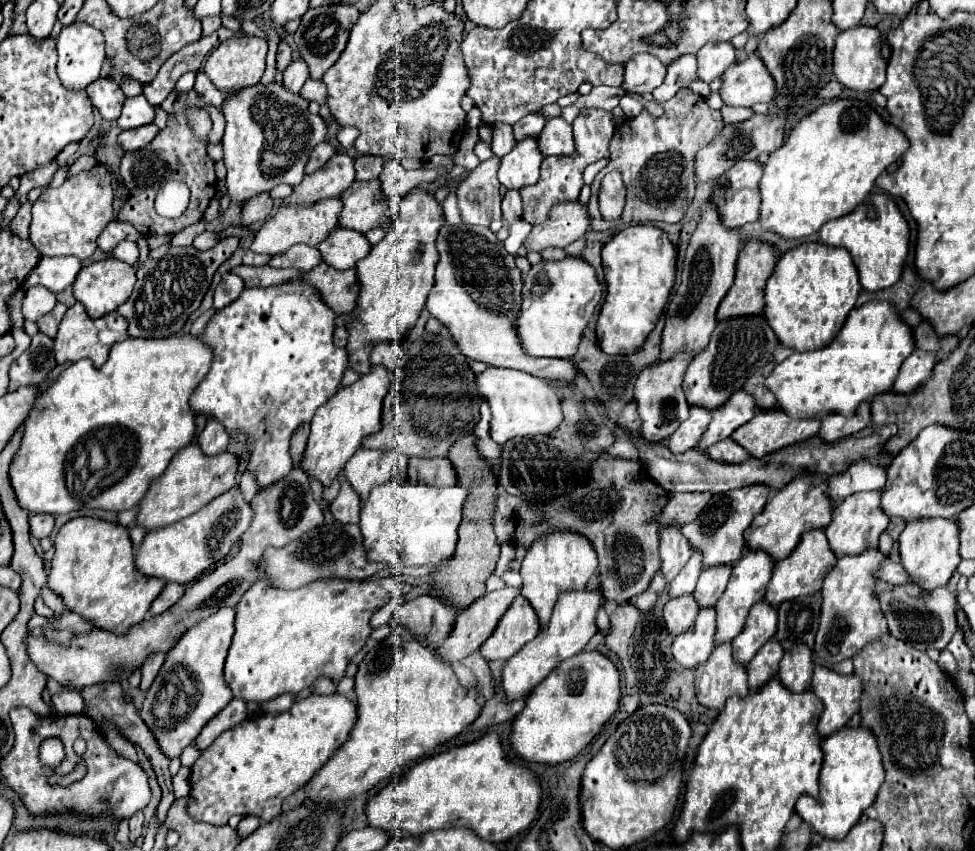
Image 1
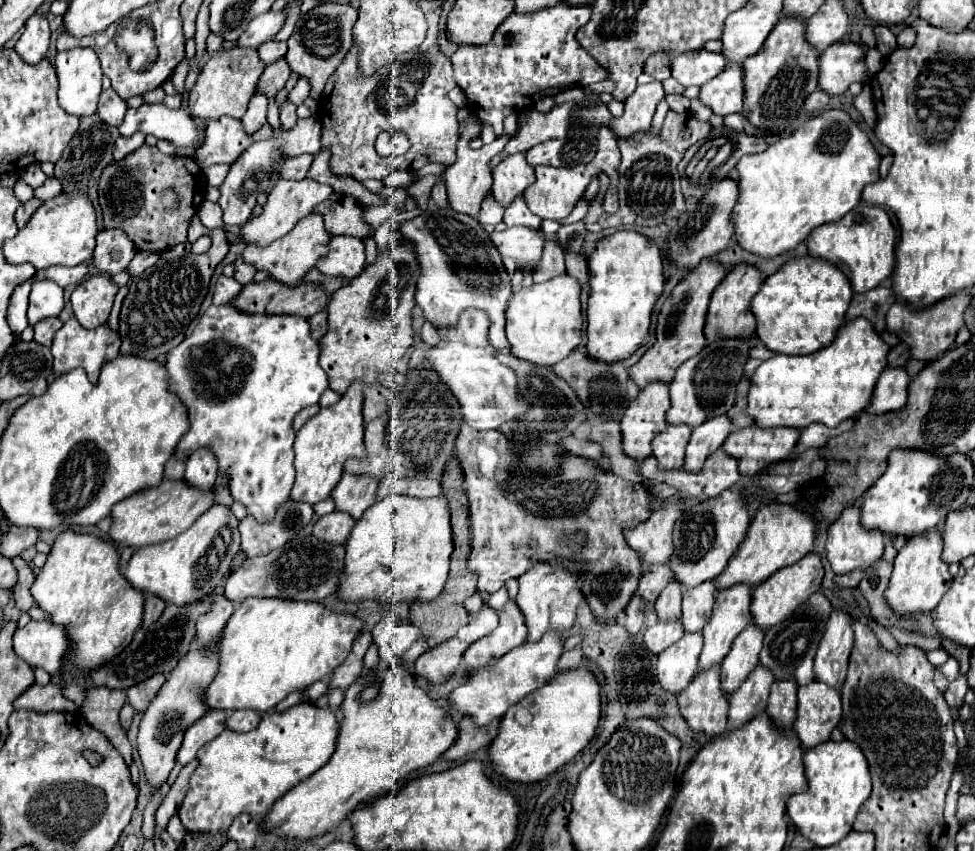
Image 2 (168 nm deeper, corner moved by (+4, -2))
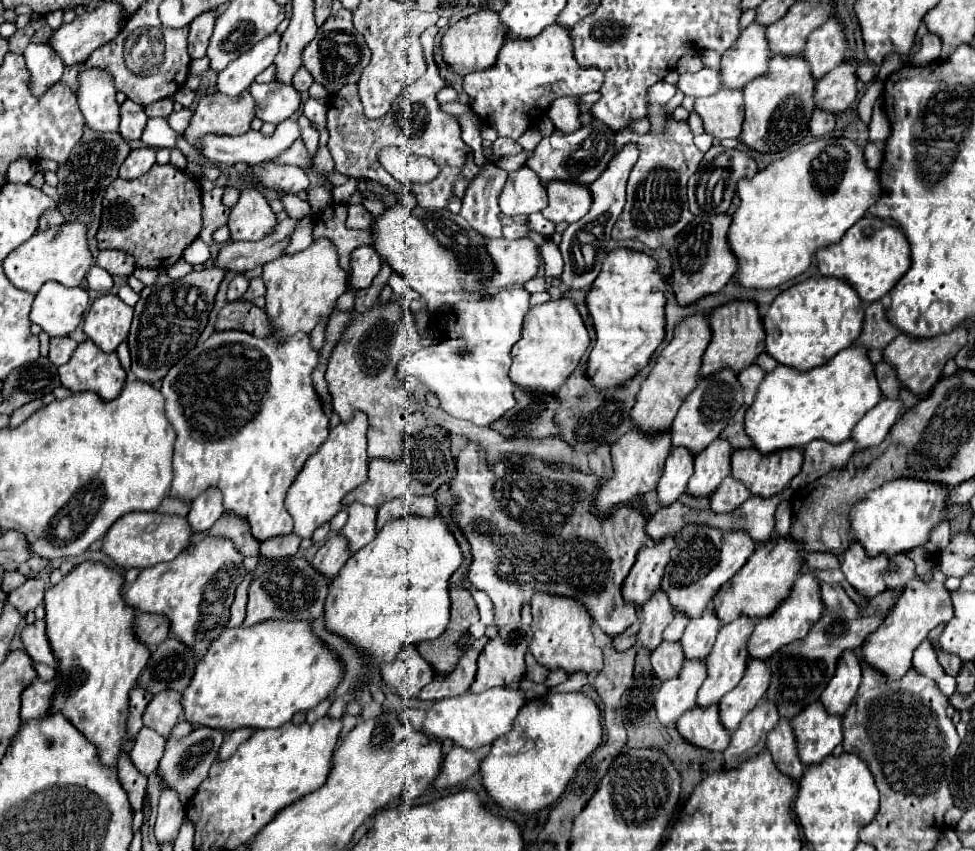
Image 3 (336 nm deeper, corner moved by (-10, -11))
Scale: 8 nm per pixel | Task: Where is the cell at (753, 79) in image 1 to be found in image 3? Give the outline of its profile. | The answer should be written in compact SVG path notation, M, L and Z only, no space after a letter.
M721 89L715 95L695 99L695 111L701 115L705 133L715 139L739 137L743 127L743 91Z

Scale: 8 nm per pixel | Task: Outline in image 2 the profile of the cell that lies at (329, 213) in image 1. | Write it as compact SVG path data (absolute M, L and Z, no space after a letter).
M309 214L303 218L289 234L279 238L267 248L257 248L257 246L247 246L243 252L243 262L253 264L257 270L263 270L269 274L269 278L275 278L277 282L283 282L287 286L299 286L307 272L317 266L317 262L327 254L327 244L329 244L329 234L323 228L321 214Z

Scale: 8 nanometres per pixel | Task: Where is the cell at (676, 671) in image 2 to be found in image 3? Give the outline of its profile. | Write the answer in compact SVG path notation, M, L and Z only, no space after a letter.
M685 659L681 675L669 679L661 685L655 695L657 717L663 725L675 723L685 711L693 709L697 703L697 691L707 677L705 663L699 659Z

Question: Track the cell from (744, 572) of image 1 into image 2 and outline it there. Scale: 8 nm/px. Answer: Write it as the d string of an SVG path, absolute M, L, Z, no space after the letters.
M737 584L731 586L727 590L721 590L715 596L715 604L713 604L713 616L707 622L707 626L703 628L703 650L699 656L699 670L707 670L713 664L721 664L723 658L729 654L733 640L743 632L745 626L749 626L749 602L751 602L751 586L747 584Z

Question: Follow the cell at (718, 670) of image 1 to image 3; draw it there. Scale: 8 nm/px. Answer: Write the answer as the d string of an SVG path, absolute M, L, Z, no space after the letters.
M717 705L693 707L685 715L681 715L681 719L677 721L677 729L689 743L711 751L723 751L731 739L719 719Z

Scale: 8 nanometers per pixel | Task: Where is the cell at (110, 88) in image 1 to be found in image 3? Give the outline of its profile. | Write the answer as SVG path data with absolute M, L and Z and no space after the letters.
M125 101L121 105L121 125L119 125L119 133L123 135L123 139L139 139L141 131L145 129L147 123L147 115L143 111L141 105L133 103L133 101Z

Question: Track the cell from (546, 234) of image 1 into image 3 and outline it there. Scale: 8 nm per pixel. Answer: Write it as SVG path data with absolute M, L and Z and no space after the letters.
M521 237L521 239L515 239L515 241L509 241L509 239L489 239L487 241L487 251L497 267L497 275L491 277L489 287L507 287L507 285L513 285L513 283L525 283L529 279L533 279L537 273L539 273L539 247L537 243L533 243L531 239L527 237Z

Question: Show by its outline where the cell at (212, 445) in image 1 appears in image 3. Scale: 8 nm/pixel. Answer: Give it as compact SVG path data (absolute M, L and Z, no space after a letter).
M209 487L207 491L203 491L203 495L199 495L197 499L191 501L187 521L195 533L207 531L215 523L215 519L219 519L223 515L221 499L223 497L219 495L219 491L215 491L215 487Z

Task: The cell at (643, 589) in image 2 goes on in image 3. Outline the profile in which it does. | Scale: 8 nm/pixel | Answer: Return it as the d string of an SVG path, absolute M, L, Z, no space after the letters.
M655 591L655 595L651 595L651 599L643 605L641 615L639 615L639 623L641 623L641 631L639 631L639 639L637 645L643 645L647 649L655 649L663 639L663 631L665 627L671 623L675 611L671 611L671 603L667 599L667 595L663 595L663 591Z

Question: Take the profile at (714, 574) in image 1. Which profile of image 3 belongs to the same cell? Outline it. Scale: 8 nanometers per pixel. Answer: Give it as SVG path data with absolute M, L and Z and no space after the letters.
M711 607L703 611L703 615L697 621L691 621L687 625L687 631L681 637L681 645L687 659L705 659L709 651L713 649L715 637L721 629L721 619L715 615Z

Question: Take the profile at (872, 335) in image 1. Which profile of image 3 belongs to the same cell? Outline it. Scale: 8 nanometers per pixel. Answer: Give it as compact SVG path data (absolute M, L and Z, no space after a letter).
M851 345L823 367L811 371L795 371L787 365L777 365L769 371L745 415L745 431L753 439L753 447L761 453L775 453L785 447L803 449L813 439L843 443L859 419L883 397L879 395L875 367L867 359L867 351L869 347Z

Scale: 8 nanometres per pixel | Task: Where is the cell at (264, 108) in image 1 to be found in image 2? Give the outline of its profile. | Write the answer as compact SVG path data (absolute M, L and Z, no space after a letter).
M307 118L307 120L297 120L297 126L293 130L283 130L281 134L275 134L267 142L255 142L249 146L237 162L233 162L225 182L221 184L221 198L219 206L223 208L223 222L227 226L243 226L249 218L251 212L257 204L257 196L271 186L271 172L279 168L279 162L289 158L289 156L301 156L301 154L317 154L321 148L321 122L317 118Z

